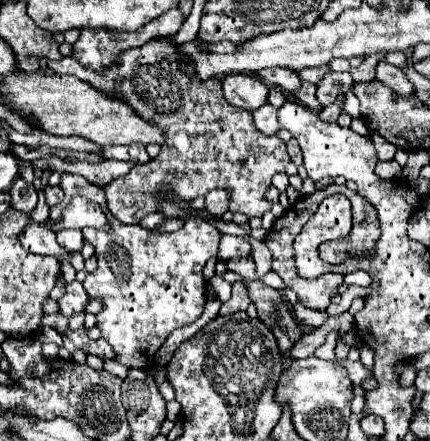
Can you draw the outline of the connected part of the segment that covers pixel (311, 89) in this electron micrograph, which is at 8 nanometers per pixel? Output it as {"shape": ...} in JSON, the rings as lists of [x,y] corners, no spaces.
{"shape":[[[301,81],[301,89],[297,89],[297,93],[291,93],[293,97],[297,97],[305,107],[313,109],[313,111],[321,111],[321,105],[315,97],[315,85],[309,81]]]}

